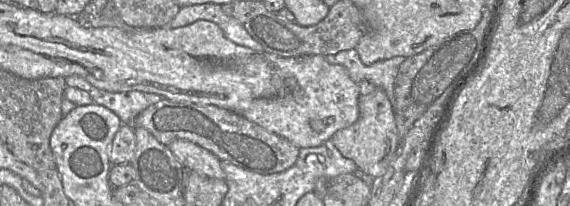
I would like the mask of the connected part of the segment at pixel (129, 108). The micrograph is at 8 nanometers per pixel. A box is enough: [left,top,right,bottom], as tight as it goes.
[65,75,164,124]

